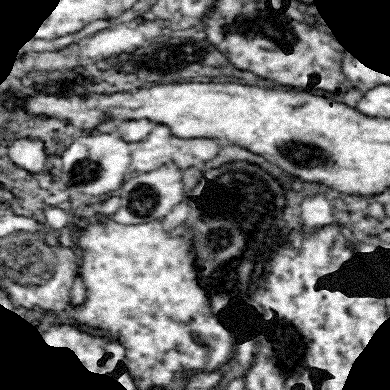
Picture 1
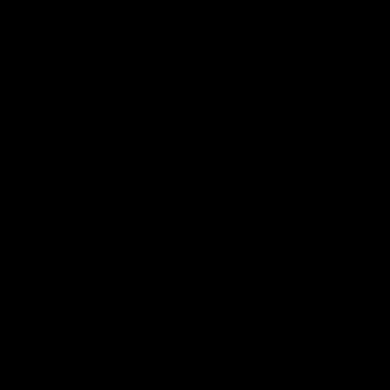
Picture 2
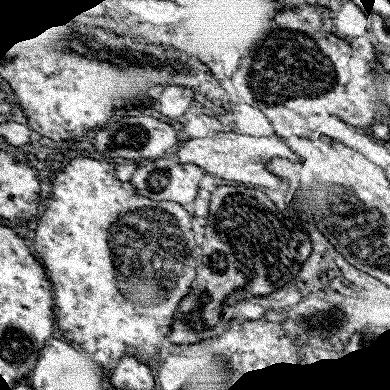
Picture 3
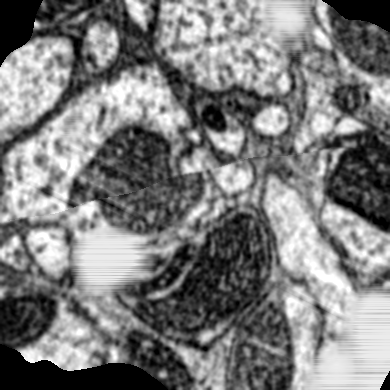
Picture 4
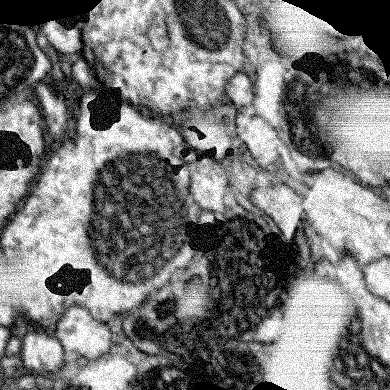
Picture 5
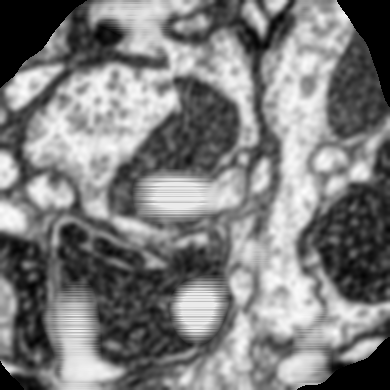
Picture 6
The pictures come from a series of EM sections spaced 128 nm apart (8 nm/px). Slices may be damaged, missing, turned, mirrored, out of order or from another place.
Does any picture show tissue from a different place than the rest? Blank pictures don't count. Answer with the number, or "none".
none

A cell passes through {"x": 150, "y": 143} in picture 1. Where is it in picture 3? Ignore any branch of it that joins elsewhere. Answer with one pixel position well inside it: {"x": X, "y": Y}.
{"x": 231, "y": 155}

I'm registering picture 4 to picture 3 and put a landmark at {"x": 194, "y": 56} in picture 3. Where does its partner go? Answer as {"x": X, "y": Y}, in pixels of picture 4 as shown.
{"x": 309, "y": 114}

